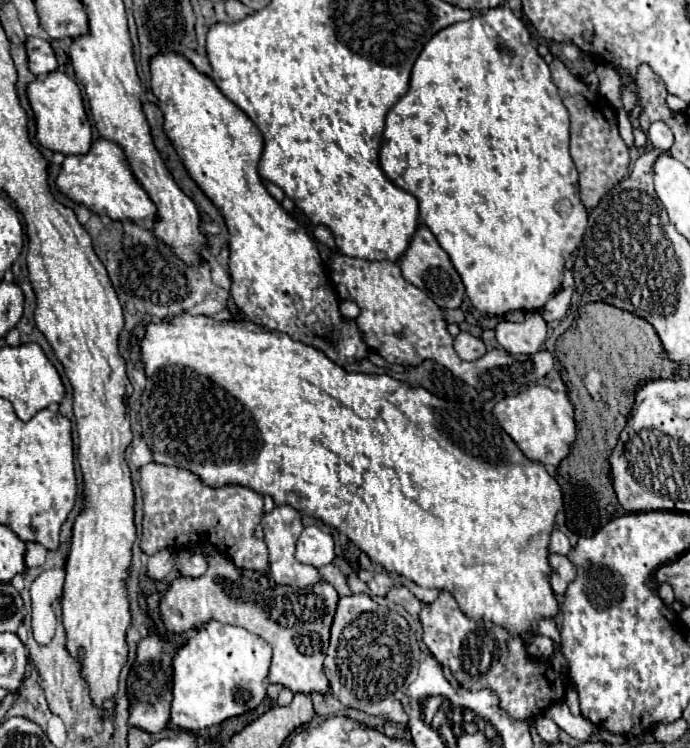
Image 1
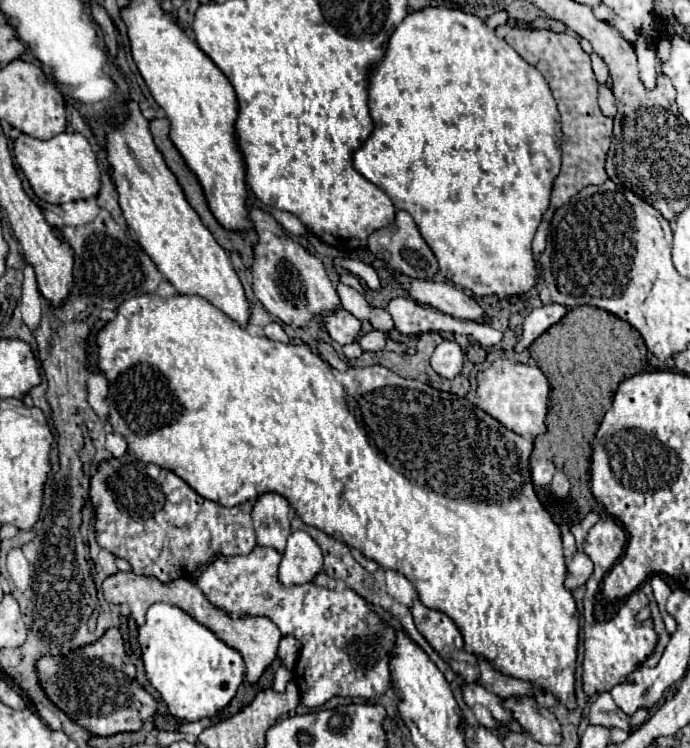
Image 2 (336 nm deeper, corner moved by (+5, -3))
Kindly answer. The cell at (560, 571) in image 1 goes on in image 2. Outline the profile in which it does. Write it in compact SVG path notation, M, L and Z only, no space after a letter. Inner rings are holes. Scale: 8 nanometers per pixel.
M575 553L575 557L571 559L569 567L567 567L567 581L565 581L565 587L567 589L575 589L579 585L585 585L587 579L591 577L593 573L593 561L585 555L585 553Z

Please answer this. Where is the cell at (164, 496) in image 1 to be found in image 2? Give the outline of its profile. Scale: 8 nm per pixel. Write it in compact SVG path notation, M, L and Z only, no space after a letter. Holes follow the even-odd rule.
M131 453L101 461L91 475L89 495L91 505L95 507L97 543L113 555L127 559L133 567L133 573L157 577L163 583L183 577L185 571L197 571L205 563L213 561L217 555L247 555L257 545L249 501L235 507L221 507L209 499L203 499L175 473L165 471L157 465L147 465Z

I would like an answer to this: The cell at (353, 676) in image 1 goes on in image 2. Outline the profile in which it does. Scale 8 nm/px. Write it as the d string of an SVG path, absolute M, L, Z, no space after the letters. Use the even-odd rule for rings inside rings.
M257 545L249 555L219 555L215 557L205 571L197 579L197 587L207 595L207 599L225 611L231 617L243 615L265 615L269 617L281 633L293 635L301 641L299 659L293 669L293 681L299 687L301 703L307 707L321 707L331 697L379 697L391 685L389 679L389 659L395 643L395 629L385 623L385 613L375 607L369 607L367 601L357 595L353 589L343 589L341 593L335 589L319 587L315 583L283 587L277 583L277 567L281 561L281 553L273 547Z

